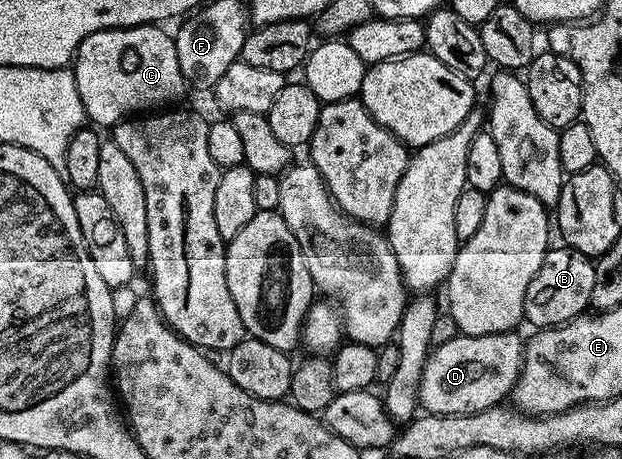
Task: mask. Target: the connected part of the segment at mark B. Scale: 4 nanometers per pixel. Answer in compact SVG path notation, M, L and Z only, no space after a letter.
M567 245L553 246L544 255L542 265L530 281L524 298L524 319L533 323L533 328L561 327L585 314L590 307L590 293L594 290L596 264L582 252Z

